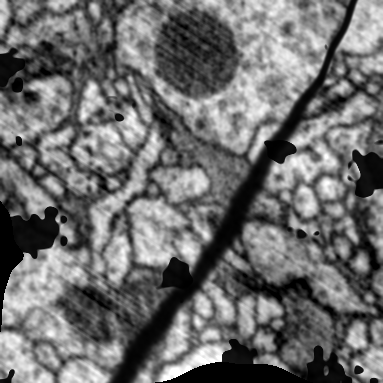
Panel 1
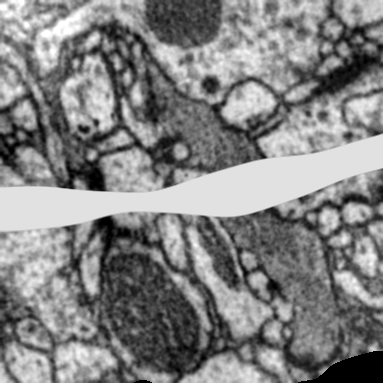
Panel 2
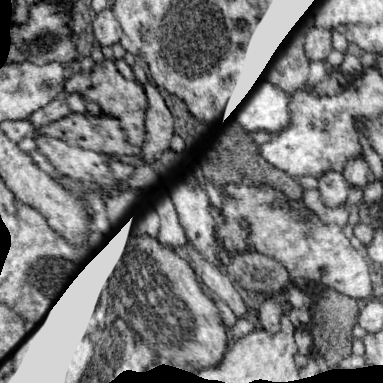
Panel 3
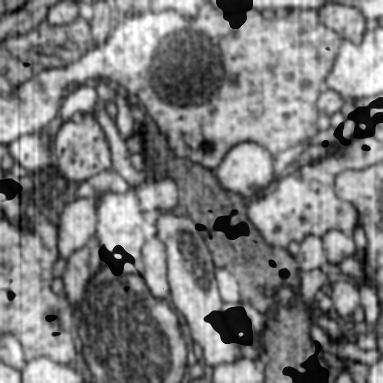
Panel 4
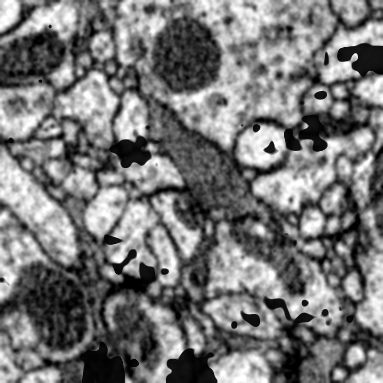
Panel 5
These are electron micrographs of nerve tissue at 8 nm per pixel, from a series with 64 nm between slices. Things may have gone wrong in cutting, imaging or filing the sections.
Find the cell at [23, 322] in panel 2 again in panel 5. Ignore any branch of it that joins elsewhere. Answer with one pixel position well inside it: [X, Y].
[27, 359]

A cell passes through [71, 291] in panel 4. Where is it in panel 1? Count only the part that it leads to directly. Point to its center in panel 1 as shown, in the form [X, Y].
[118, 257]

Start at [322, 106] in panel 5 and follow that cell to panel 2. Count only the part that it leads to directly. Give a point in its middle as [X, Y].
[334, 29]

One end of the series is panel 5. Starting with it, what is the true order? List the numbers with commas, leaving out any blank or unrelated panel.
5, 3, 1, 4, 2

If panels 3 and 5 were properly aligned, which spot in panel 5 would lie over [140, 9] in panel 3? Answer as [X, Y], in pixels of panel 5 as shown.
[135, 26]

